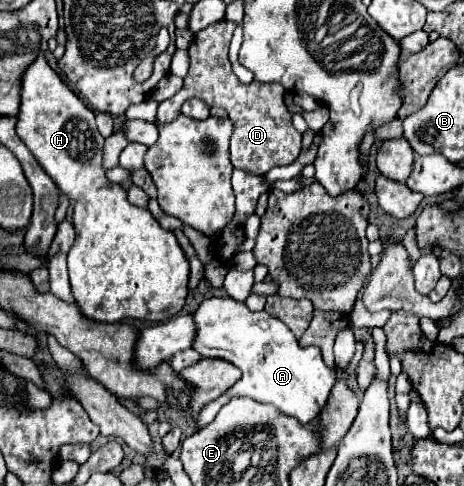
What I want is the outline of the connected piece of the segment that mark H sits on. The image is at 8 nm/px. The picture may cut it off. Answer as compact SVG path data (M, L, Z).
M38 56L34 64L24 72L20 92L20 114L16 132L28 150L34 154L44 172L54 180L62 194L74 204L72 224L76 228L74 246L68 252L70 286L80 312L98 322L120 322L120 320L148 320L164 322L176 316L188 294L188 264L182 254L174 232L164 230L156 218L128 202L126 190L106 178L102 166L104 138L96 128L94 112L60 80L60 76L48 66L44 56Z

